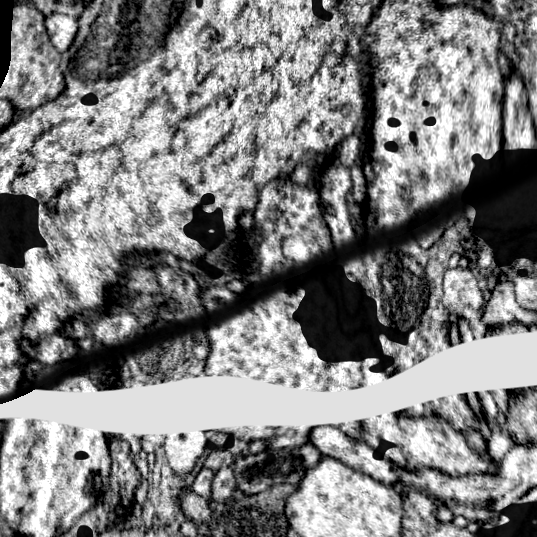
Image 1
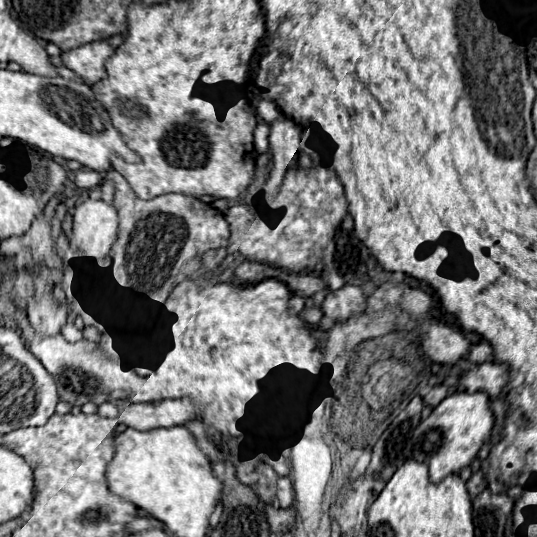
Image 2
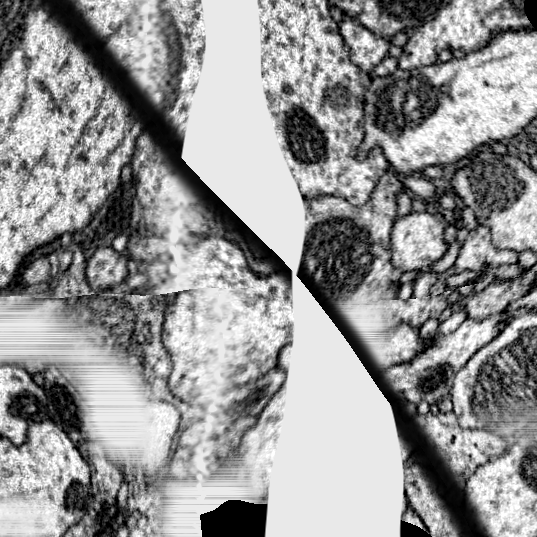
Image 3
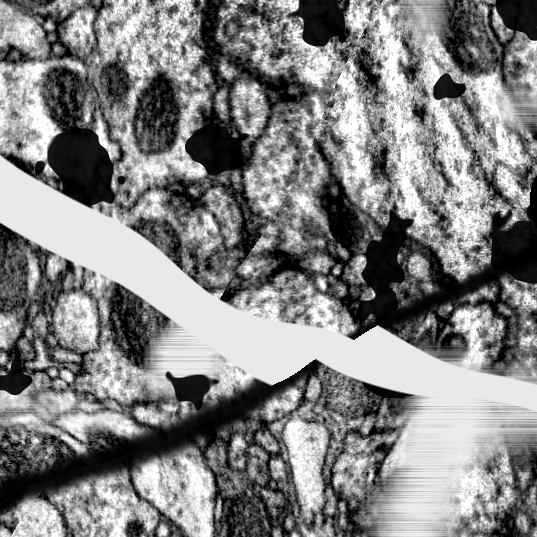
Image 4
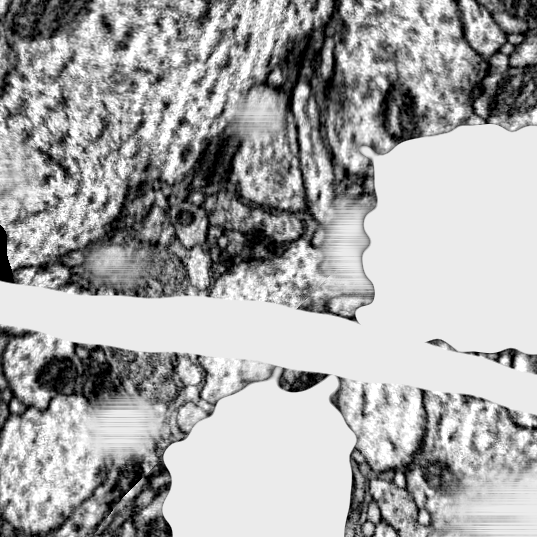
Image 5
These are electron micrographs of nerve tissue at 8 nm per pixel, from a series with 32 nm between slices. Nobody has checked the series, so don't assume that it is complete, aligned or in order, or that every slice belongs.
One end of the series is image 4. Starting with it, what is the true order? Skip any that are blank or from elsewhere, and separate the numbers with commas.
4, 2, 3, 1, 5

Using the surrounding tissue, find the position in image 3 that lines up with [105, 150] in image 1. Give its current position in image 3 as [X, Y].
[5, 165]

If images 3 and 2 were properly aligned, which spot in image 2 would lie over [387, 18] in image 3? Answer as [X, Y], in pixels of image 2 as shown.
[66, 32]

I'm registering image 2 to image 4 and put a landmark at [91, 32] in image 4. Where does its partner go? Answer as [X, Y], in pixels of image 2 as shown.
[100, 65]

